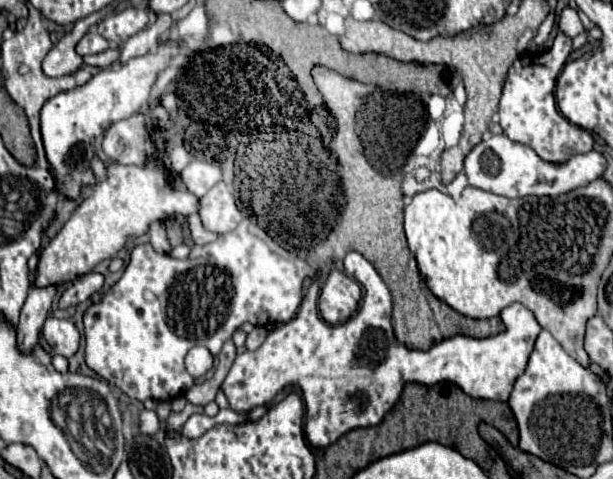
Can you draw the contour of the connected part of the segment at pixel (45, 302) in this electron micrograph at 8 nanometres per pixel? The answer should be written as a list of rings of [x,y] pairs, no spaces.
[[[57,284],[31,286],[27,300],[21,308],[21,320],[19,320],[19,340],[23,340],[23,344],[37,344],[39,330],[51,310],[57,292],[59,292]]]

